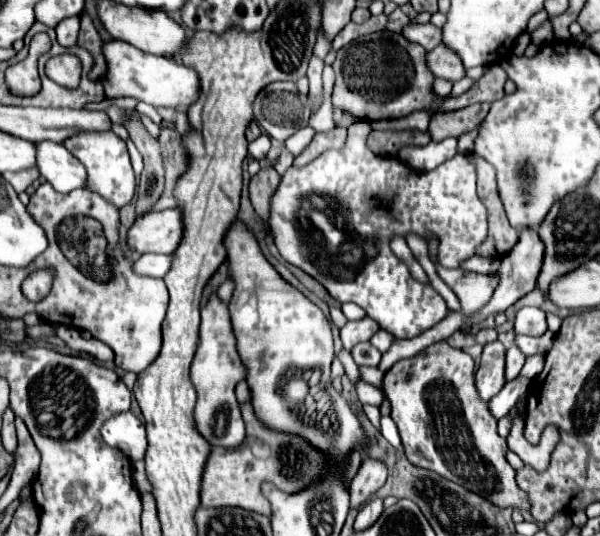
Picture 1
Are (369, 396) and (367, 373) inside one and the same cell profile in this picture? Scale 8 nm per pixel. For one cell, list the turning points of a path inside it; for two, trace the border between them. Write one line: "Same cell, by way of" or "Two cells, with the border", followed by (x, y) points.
Two cells, with the border (359, 377), (362, 377), (363, 381), (366, 381), (371, 385), (375, 385), (375, 387), (383, 391)

